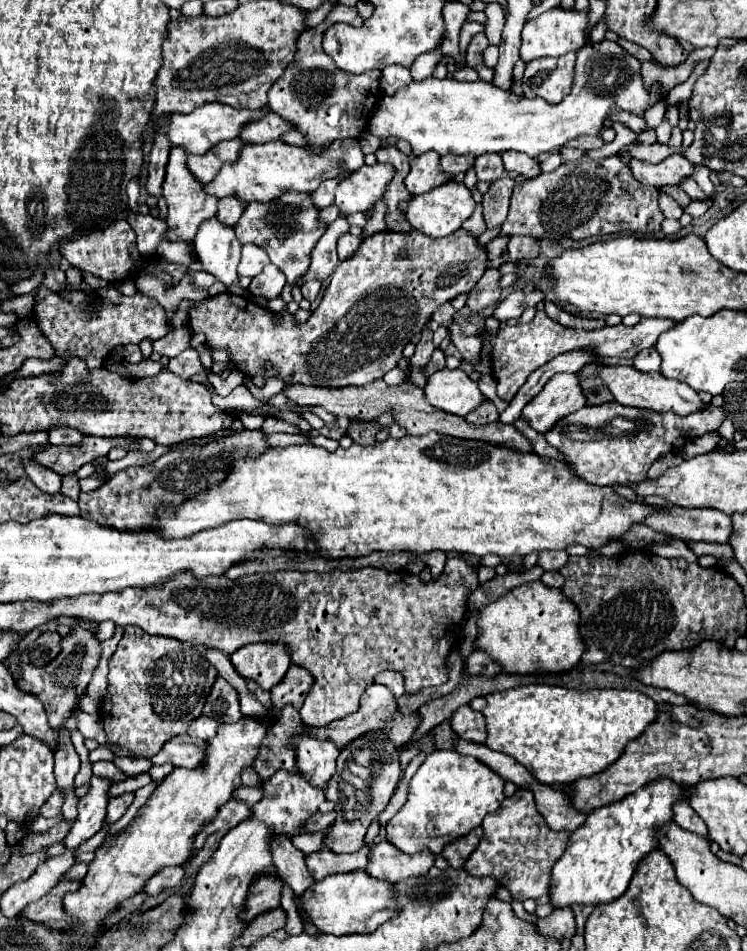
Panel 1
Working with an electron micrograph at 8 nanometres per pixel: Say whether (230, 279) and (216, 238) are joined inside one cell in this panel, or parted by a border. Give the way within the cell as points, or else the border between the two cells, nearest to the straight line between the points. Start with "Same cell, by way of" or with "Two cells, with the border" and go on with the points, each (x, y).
Same cell, by way of (226, 274), (221, 263)

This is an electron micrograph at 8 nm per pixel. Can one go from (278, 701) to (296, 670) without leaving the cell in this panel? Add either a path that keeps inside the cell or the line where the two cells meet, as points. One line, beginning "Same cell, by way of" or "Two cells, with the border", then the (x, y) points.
Same cell, by way of (277, 697), (282, 690)

